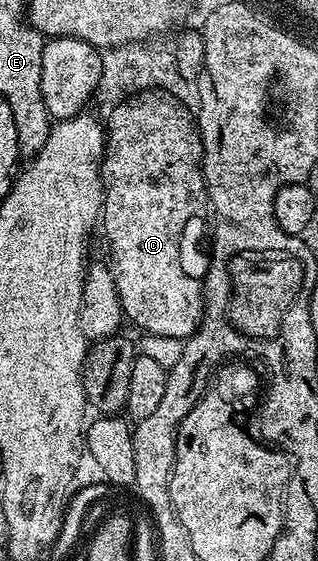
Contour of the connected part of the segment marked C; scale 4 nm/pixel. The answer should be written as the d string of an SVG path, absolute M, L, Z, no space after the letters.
M141 95L134 97L133 103L124 104L119 108L118 115L111 121L110 160L103 165L103 179L105 181L105 227L109 231L111 249L107 253L108 258L113 258L111 270L115 277L115 285L119 293L121 309L126 320L129 319L146 335L158 335L159 337L175 337L182 341L189 338L197 330L197 324L201 322L201 285L205 281L205 274L209 268L208 262L197 256L197 242L201 234L206 234L207 223L201 218L206 218L209 207L209 194L205 192L205 173L197 169L198 148L196 136L193 135L193 123L189 123L189 115L181 111L178 103L174 103L170 95Z

